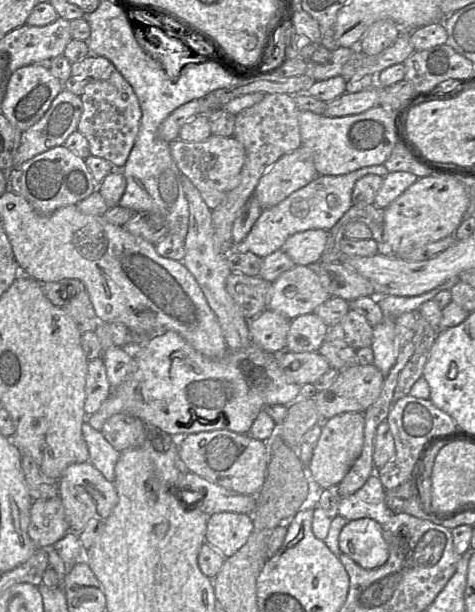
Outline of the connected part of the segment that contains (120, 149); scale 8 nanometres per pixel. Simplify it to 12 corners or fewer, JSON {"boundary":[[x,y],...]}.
{"boundary":[[118,70],[89,81],[77,130],[122,169],[142,117]]}

